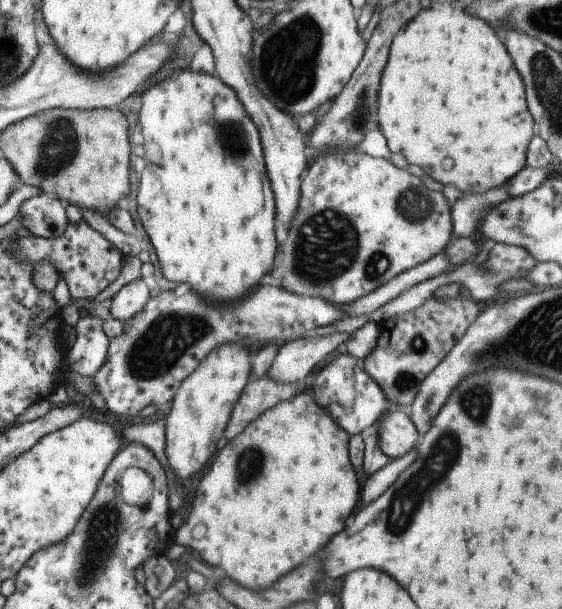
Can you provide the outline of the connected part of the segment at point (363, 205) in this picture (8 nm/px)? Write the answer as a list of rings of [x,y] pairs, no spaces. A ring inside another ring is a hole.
[[[348,149],[318,153],[300,183],[300,203],[286,239],[278,247],[280,263],[272,267],[270,275],[280,281],[284,291],[320,298],[336,306],[349,304],[442,251],[451,239],[450,215],[440,191],[424,189],[418,177],[394,167],[386,158],[376,159]]]

